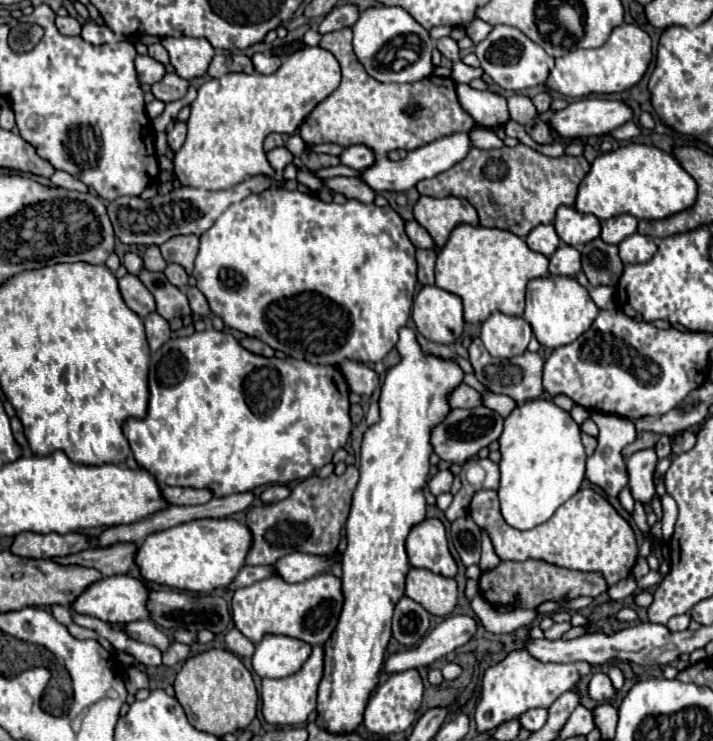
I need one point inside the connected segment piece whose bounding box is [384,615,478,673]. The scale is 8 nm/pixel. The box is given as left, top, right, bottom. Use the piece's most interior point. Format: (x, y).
(455, 631)

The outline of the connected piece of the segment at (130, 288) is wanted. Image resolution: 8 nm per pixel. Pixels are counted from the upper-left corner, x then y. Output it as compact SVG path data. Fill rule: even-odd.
M126 275L122 279L118 279L118 285L120 285L120 293L126 301L126 305L140 317L146 317L150 315L152 311L156 311L156 301L152 297L152 293L144 287L144 283L134 277L134 275Z

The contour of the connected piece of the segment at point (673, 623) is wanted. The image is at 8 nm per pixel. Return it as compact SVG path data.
M682 613L682 615L674 615L674 617L666 623L666 627L668 627L670 631L684 631L684 629L688 629L688 623L690 623L690 613Z

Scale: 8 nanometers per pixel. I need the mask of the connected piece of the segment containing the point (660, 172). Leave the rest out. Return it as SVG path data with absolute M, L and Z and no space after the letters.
M630 143L594 159L590 173L582 179L574 209L596 215L600 221L622 213L638 219L664 219L688 209L696 201L696 181L678 161L652 145Z

